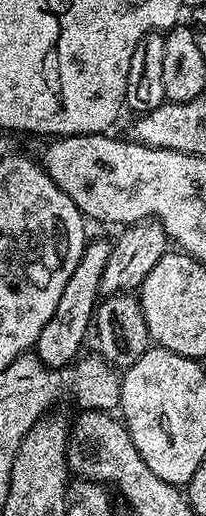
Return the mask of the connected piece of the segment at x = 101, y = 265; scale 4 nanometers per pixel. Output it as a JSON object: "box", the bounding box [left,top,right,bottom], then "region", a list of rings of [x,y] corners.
{"box":[34,241,112,369],"region":[[[92,241],[85,244],[82,259],[78,259],[78,267],[74,267],[74,275],[70,275],[70,283],[66,283],[66,291],[62,291],[62,299],[58,299],[58,307],[50,315],[50,321],[42,327],[34,346],[34,352],[44,365],[52,369],[62,369],[81,356],[85,348],[84,336],[89,336],[94,325],[94,314],[101,296],[100,280],[106,267],[106,259],[110,259],[112,241]]]}

